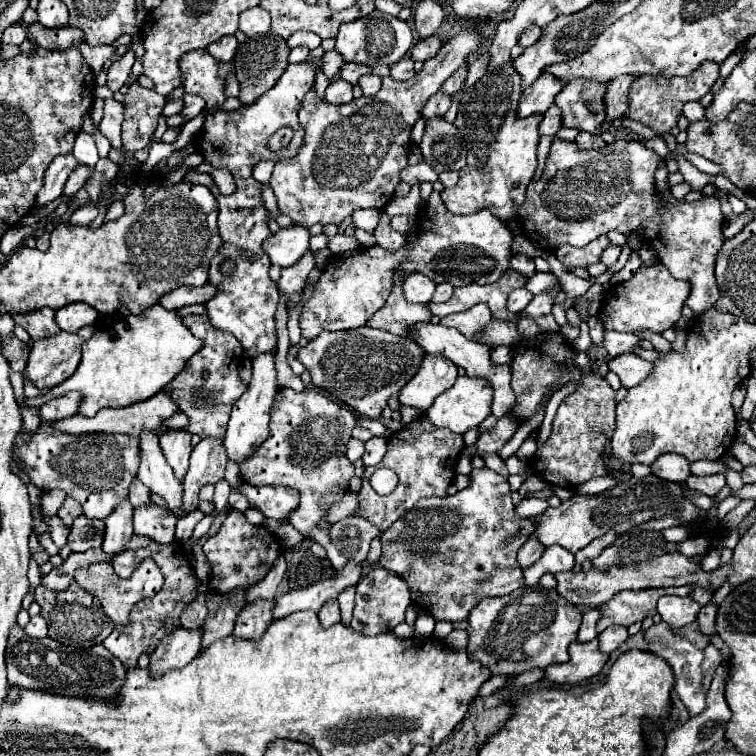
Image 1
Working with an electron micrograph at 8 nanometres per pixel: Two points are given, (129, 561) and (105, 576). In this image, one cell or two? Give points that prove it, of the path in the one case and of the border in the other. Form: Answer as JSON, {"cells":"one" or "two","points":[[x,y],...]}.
{"cells":"two","points":[[111,563],[115,573],[119,577],[126,579],[140,567],[140,564],[143,564],[147,559],[152,559],[156,566],[159,566],[164,581]]}

